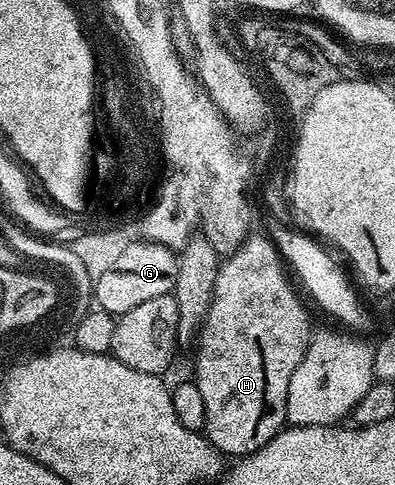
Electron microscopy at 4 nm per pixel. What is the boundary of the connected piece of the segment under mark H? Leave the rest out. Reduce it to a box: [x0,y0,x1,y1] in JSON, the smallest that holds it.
[194,237,314,456]

